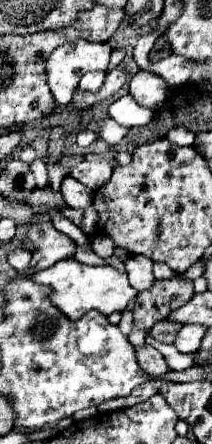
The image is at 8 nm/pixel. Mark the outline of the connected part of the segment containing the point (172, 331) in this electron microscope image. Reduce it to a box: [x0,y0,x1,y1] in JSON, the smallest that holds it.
[149,320,181,344]

